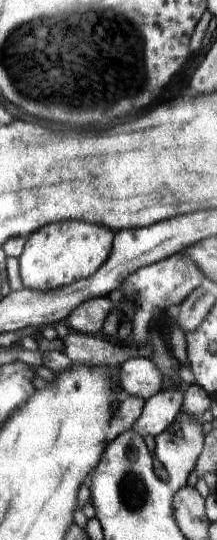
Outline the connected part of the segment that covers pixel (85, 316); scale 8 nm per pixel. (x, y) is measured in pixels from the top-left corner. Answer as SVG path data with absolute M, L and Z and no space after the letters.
M109 297L85 301L75 311L71 311L71 317L67 317L69 331L81 335L101 335L101 325L113 307L115 305L109 301Z

